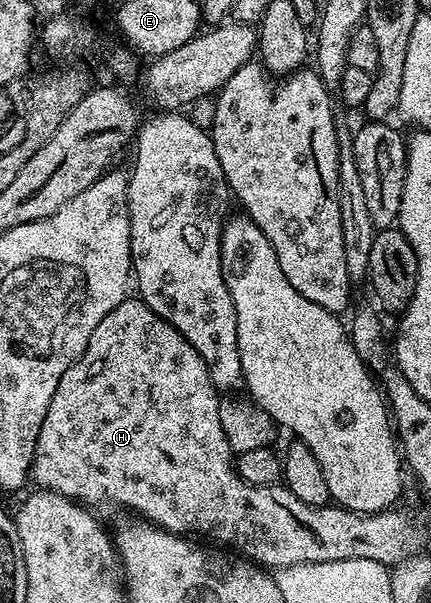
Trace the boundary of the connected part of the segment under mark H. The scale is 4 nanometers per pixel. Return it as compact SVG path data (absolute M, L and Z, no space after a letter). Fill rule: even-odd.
M140 298L122 300L120 306L116 306L116 310L104 314L104 318L100 318L100 326L92 330L92 338L88 338L88 346L82 357L72 366L68 366L68 370L64 370L64 378L60 378L60 386L56 386L56 394L52 394L48 414L44 414L44 426L40 426L40 438L36 438L32 480L39 489L54 491L83 506L119 504L120 507L127 508L130 514L155 524L157 528L163 528L165 532L177 532L178 535L187 538L207 536L208 539L215 540L215 542L210 541L215 545L227 544L228 547L235 548L230 550L270 570L287 568L293 564L315 564L337 560L375 560L381 564L393 566L398 561L405 560L411 551L410 520L406 516L401 516L398 510L363 514L349 512L346 508L337 506L313 508L308 506L308 502L300 502L300 498L296 498L296 494L292 494L281 483L252 485L246 482L235 468L235 457L232 455L224 428L220 424L220 392L214 387L206 363L167 320L157 316Z

